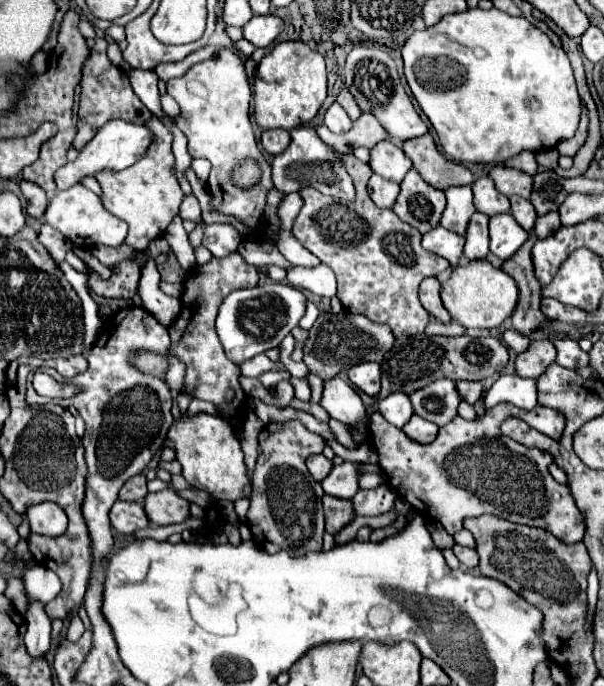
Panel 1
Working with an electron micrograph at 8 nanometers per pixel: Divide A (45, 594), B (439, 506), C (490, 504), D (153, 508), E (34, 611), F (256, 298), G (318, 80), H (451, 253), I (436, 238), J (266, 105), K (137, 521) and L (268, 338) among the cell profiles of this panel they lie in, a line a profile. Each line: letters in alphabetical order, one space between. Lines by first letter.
A
B C
D
E
F L
G J
H I
K

